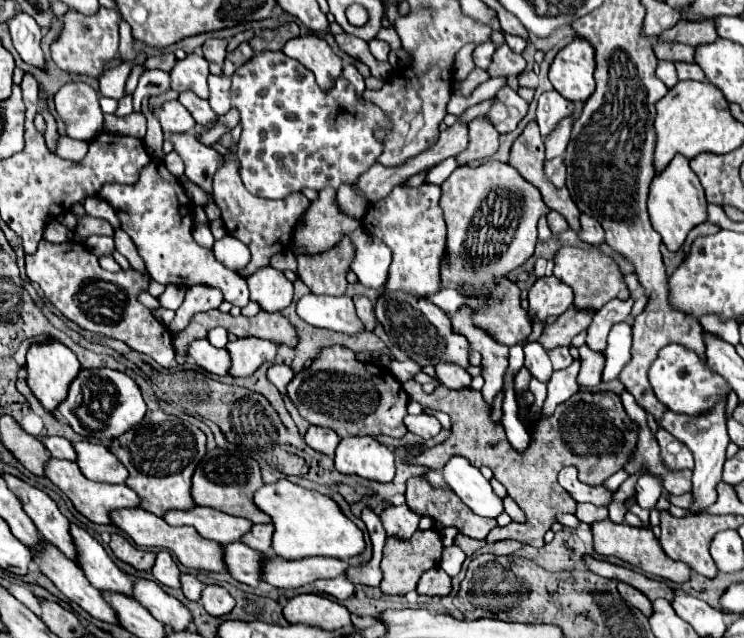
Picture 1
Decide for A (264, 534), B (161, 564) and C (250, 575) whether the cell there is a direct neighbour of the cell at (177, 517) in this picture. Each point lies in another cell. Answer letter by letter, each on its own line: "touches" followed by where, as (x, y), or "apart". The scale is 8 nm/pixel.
A: touches (246, 532)
B: apart
C: touches (231, 543)

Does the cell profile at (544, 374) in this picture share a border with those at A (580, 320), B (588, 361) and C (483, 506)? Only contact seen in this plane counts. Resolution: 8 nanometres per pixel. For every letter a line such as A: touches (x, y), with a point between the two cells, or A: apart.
A: touches (541, 345)
B: apart
C: apart

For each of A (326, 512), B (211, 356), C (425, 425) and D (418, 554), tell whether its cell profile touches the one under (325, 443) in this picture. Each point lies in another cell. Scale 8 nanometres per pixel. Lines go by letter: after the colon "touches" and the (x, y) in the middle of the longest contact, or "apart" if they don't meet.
A: apart
B: apart
C: apart
D: apart

